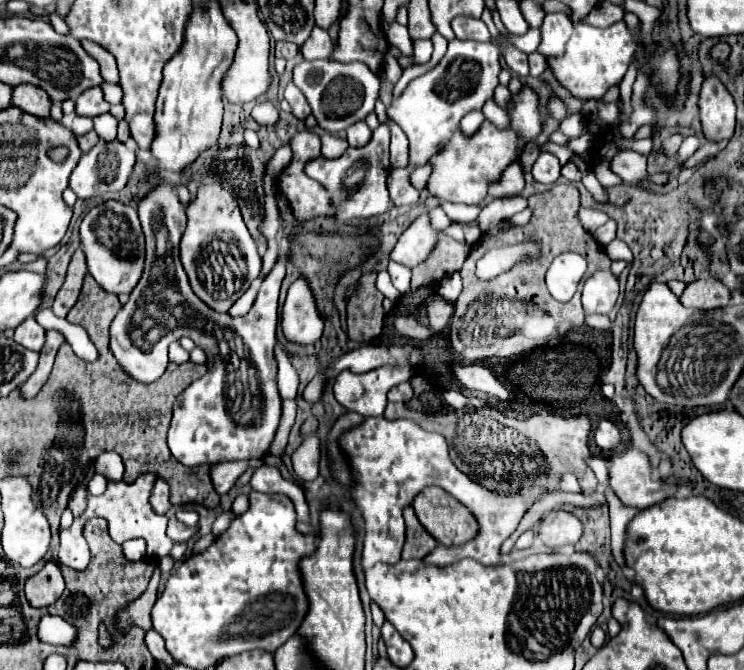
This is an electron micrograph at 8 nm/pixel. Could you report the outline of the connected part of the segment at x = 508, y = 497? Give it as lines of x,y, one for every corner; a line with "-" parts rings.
365,417
361,425
339,437
339,447
353,473
349,497
365,521
365,543
361,557
363,569
369,569
375,563
391,565
401,559
405,525
399,527
397,519
403,521
403,509
411,505
413,499
429,485
443,487
449,495
467,505
479,521
479,535
473,541
459,547
437,547
423,559
425,563
441,567
465,557
475,559
483,565
499,565
501,543
519,525
527,503
533,503
541,493
539,487
519,489
513,493
497,493
483,489
451,463
449,447
443,435
425,431
411,419
387,421
385,417

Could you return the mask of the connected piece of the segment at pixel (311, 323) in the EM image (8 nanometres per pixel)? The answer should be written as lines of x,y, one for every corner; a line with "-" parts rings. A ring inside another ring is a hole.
299,277
287,293
281,313
281,329
285,339
297,345
311,345
323,333
323,319
317,313
315,299
305,277

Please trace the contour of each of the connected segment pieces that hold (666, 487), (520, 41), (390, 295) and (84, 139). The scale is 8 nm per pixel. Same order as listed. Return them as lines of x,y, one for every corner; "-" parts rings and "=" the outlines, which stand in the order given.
639,449
613,453
609,461
611,461
611,469
609,469
611,489
629,507
647,509
677,493
675,483
653,479
649,457
=
529,29
521,37
509,35
509,43
513,43
517,49
521,49
525,53
533,53
533,51
537,51
537,47
541,43
541,29
=
386,270
377,274
376,287
383,293
385,298
393,302
400,296
399,291
393,286
391,278
=
89,131
87,135
77,137
77,143
79,143
79,147
81,147
81,153
87,153
91,147
95,147
97,141
99,141
99,137
97,137
95,131

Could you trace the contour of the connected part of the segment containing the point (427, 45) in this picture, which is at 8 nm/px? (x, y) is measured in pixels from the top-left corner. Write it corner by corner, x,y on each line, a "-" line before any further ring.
417,39
413,41
413,55
411,57
405,57
401,55
399,57
399,65
403,69
411,67
411,65
421,65
421,63
427,63
431,59
431,53
433,53
433,43
429,39

